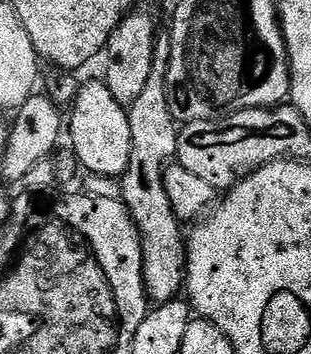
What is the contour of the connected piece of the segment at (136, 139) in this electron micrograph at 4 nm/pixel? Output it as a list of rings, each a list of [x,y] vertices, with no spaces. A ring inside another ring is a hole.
[[[159,38],[154,41],[155,53],[152,58],[152,66],[149,70],[149,78],[145,81],[145,87],[141,89],[141,95],[137,102],[129,106],[127,117],[129,118],[129,134],[131,135],[131,157],[127,172],[121,178],[123,193],[121,199],[123,207],[133,218],[133,222],[139,227],[139,236],[143,240],[143,281],[147,287],[147,299],[152,305],[168,304],[171,300],[180,299],[185,288],[185,273],[187,270],[187,241],[185,232],[182,232],[181,222],[173,214],[173,206],[169,202],[169,194],[165,190],[163,174],[165,166],[170,165],[176,159],[179,151],[179,133],[175,119],[171,117],[167,102],[167,67],[169,66],[169,54],[171,53],[171,41],[167,38]]]

